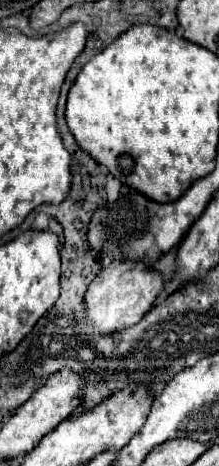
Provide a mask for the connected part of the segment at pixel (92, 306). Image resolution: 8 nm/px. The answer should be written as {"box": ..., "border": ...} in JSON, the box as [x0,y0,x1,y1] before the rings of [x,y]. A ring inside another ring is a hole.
{"box":[85,263,165,335],"border":[[[113,263],[113,267],[103,267],[91,281],[85,293],[85,323],[97,329],[99,335],[113,335],[141,321],[141,317],[151,309],[157,295],[163,291],[165,281],[155,271],[141,271],[141,267],[129,267],[129,263]]]}

